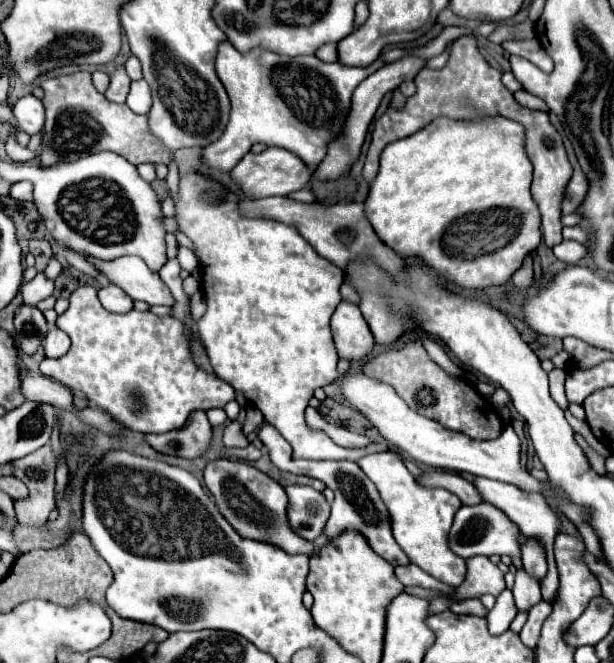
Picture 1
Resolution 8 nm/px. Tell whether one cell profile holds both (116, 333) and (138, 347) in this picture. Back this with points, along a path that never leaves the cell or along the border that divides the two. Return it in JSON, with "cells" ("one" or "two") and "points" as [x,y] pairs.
{"cells":"one","points":[[125,342]]}

